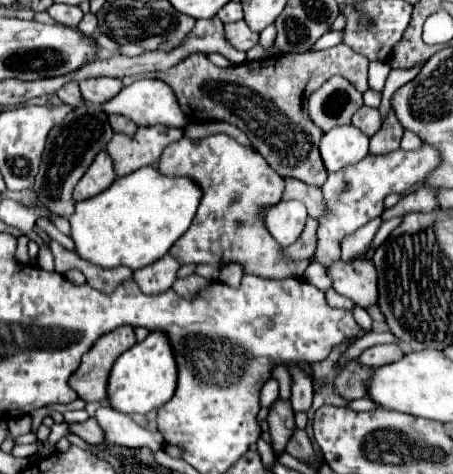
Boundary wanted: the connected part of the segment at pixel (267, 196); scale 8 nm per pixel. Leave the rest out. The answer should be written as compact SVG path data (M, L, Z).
M215 133L197 141L183 137L167 145L157 169L169 177L185 175L199 181L203 189L203 199L191 227L171 247L171 255L183 265L209 263L221 269L227 263L241 263L249 275L273 279L303 277L309 261L287 261L281 245L263 229L263 221L259 221L259 209L263 209L263 205L275 205L275 201L281 199L285 179L279 177L257 151L239 145L225 133Z

